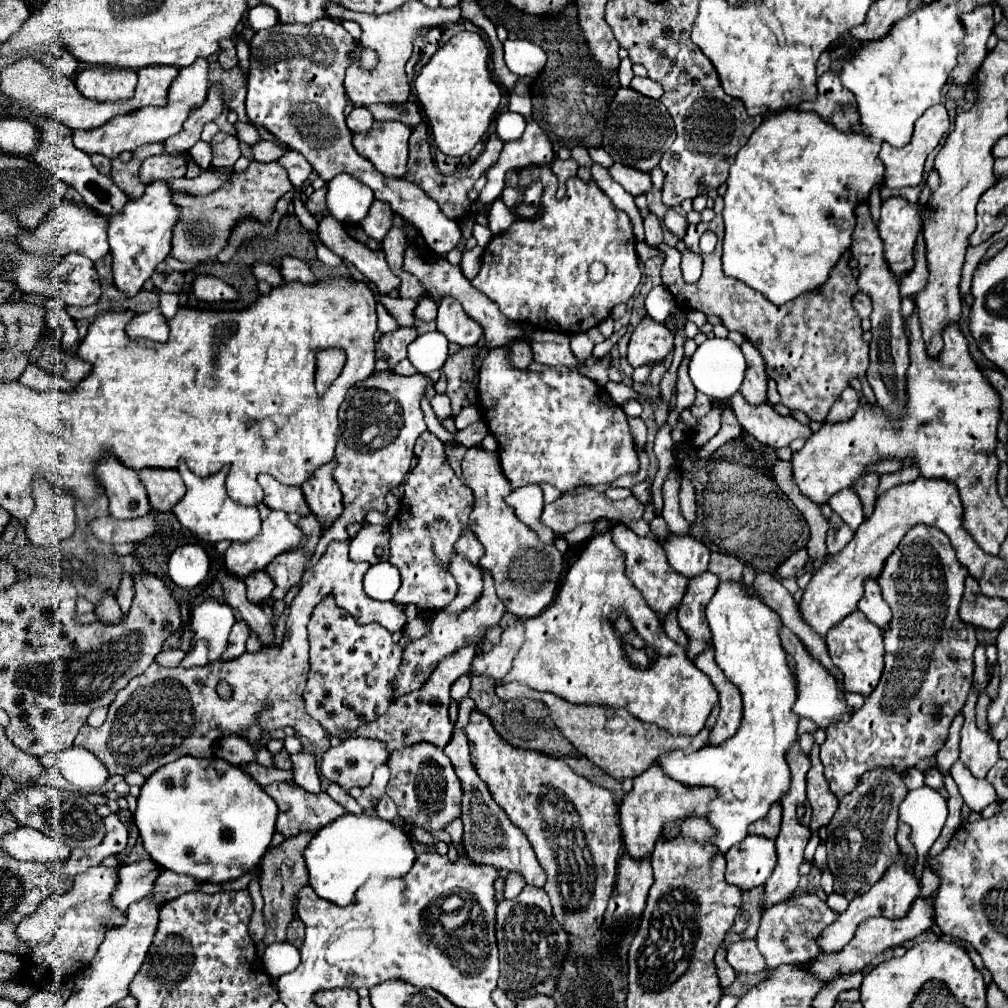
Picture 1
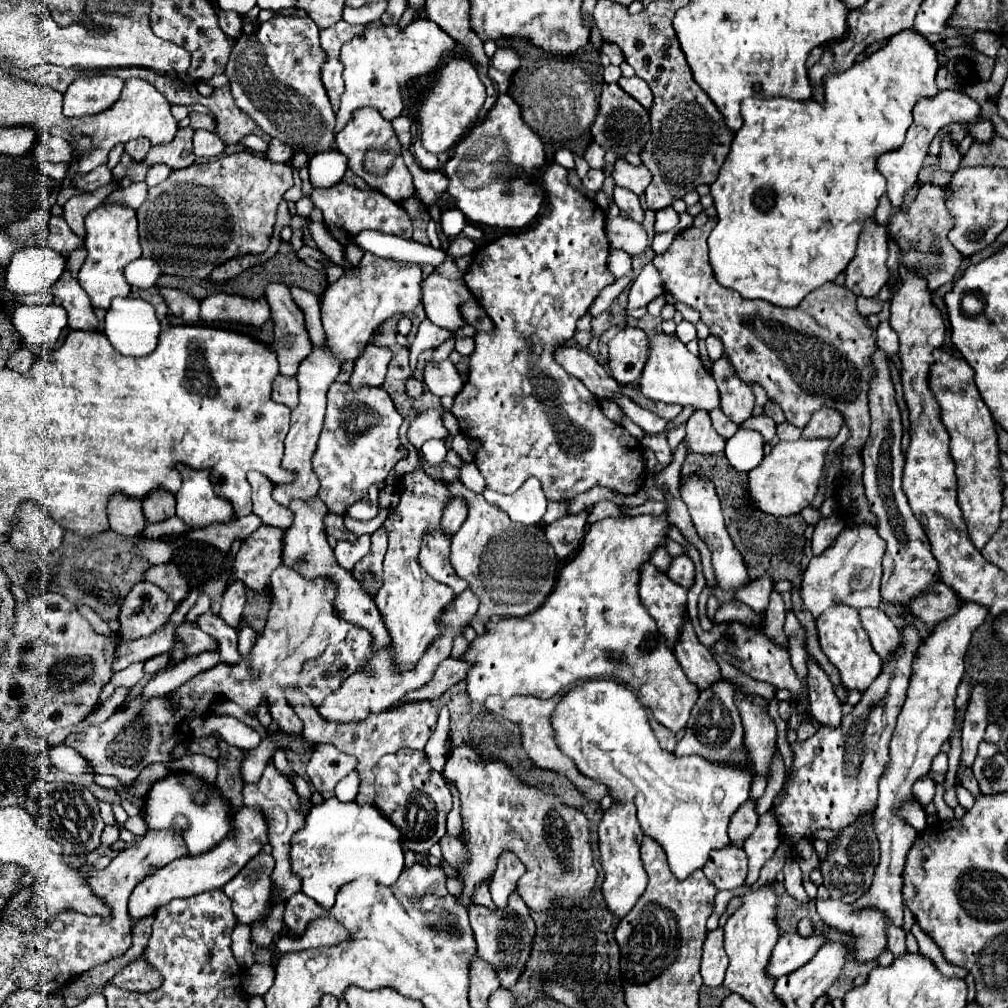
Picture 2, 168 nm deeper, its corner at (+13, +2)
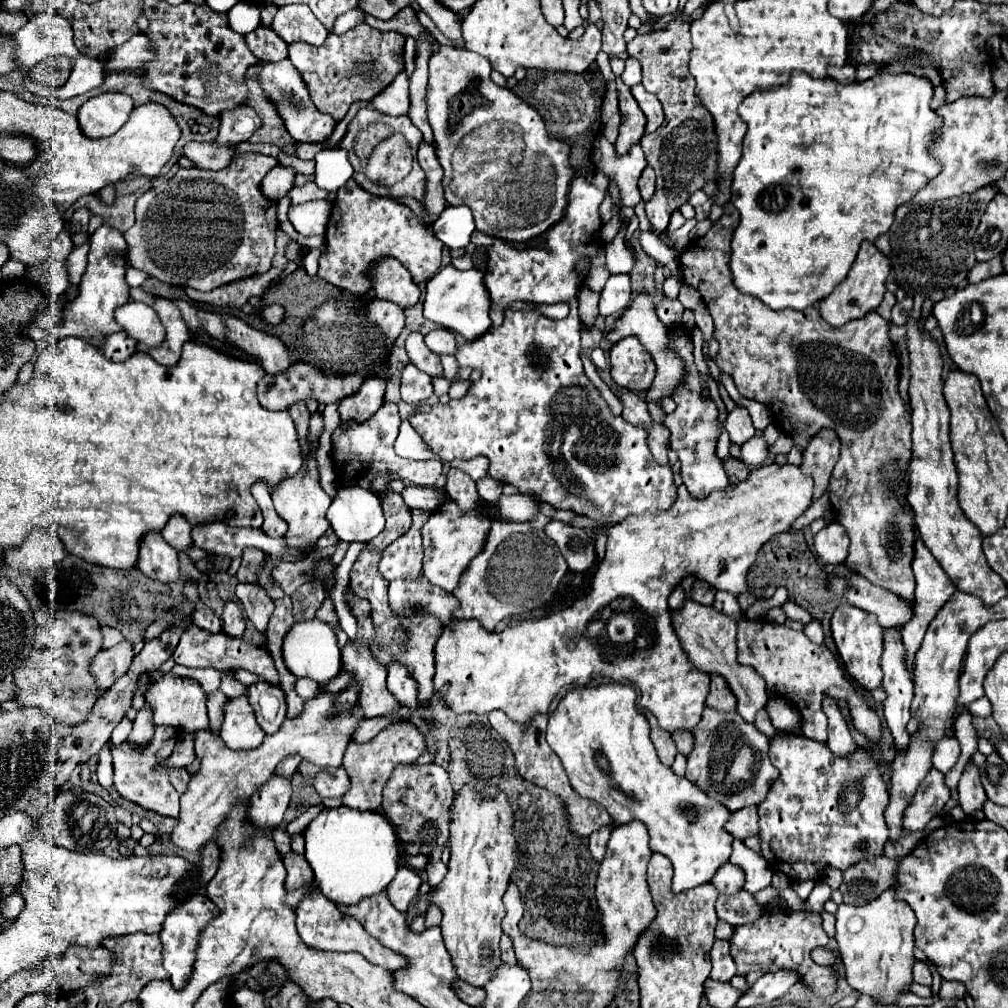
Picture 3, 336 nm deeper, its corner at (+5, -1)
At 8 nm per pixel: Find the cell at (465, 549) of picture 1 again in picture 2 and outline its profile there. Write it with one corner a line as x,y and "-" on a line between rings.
453,496
453,500
447,504
447,508
443,512
441,528
445,530
445,534
453,536
461,528
461,524
465,522
465,518
467,518
467,506
465,506
465,502
461,498

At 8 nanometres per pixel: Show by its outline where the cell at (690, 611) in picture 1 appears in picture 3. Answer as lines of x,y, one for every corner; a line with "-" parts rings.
711,675
711,691
707,697
707,707
717,711
735,711
737,699
733,697
731,689
725,681
721,681
719,675

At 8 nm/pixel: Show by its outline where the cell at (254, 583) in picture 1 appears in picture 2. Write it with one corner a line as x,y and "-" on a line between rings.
233,580
225,594
223,594
223,602
221,602
221,618
237,628
239,620
241,620
241,614
243,614
243,608
245,608
245,602
247,602
247,586
241,582
241,580

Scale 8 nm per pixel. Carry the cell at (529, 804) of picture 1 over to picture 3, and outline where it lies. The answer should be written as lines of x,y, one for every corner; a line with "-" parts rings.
463,787
455,797
451,817
449,871
433,891
421,893
409,903
405,923
411,927
417,915
425,913
429,905
437,905
443,913
443,941
453,957
457,977
481,987
501,963
499,939
503,935
501,922
506,914
502,899
521,853
517,853
513,835
513,809
503,793
497,793
493,799
481,799
471,789

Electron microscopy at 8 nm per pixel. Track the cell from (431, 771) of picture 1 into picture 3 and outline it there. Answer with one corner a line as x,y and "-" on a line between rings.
397,765
383,789
383,811
395,827
401,847
411,855
429,855
435,847
449,841
449,813
453,803
453,789
449,775
439,765

